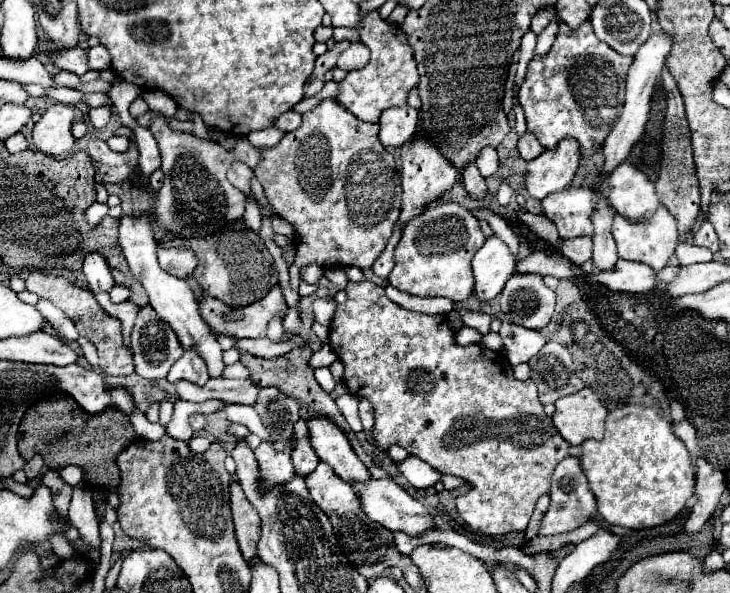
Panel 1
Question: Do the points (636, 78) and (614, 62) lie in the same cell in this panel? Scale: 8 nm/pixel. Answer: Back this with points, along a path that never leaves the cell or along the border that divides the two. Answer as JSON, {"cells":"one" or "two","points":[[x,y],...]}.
{"cells":"two","points":[[602,147],[607,136],[611,133],[615,122],[617,122],[622,114],[625,80],[627,72],[633,63],[633,57]]}

